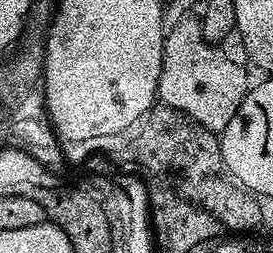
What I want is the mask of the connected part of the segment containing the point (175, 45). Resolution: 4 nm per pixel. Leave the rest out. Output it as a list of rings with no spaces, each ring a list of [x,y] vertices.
[[[197,17],[182,18],[174,27],[165,31],[162,39],[162,67],[158,81],[157,101],[186,114],[205,130],[221,132],[227,128],[232,116],[240,108],[248,91],[242,83],[242,66],[221,54],[213,42],[206,42],[202,24]]]

